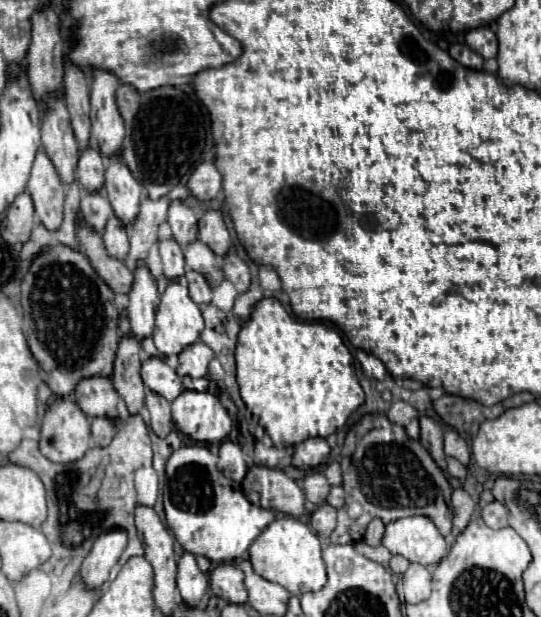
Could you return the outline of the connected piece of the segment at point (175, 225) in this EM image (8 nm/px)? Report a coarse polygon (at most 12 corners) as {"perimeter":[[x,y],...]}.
{"perimeter":[[181,201],[167,217],[173,239],[185,247],[197,239],[197,217]]}

